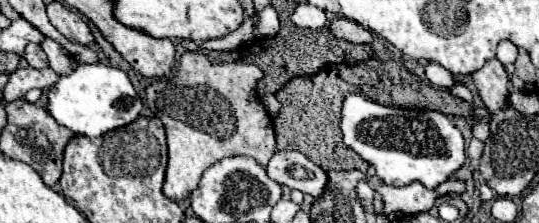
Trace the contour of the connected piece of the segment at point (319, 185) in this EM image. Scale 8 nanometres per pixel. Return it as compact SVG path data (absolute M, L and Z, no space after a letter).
M299 151L275 153L265 169L273 181L313 197L319 197L327 185L327 173Z

